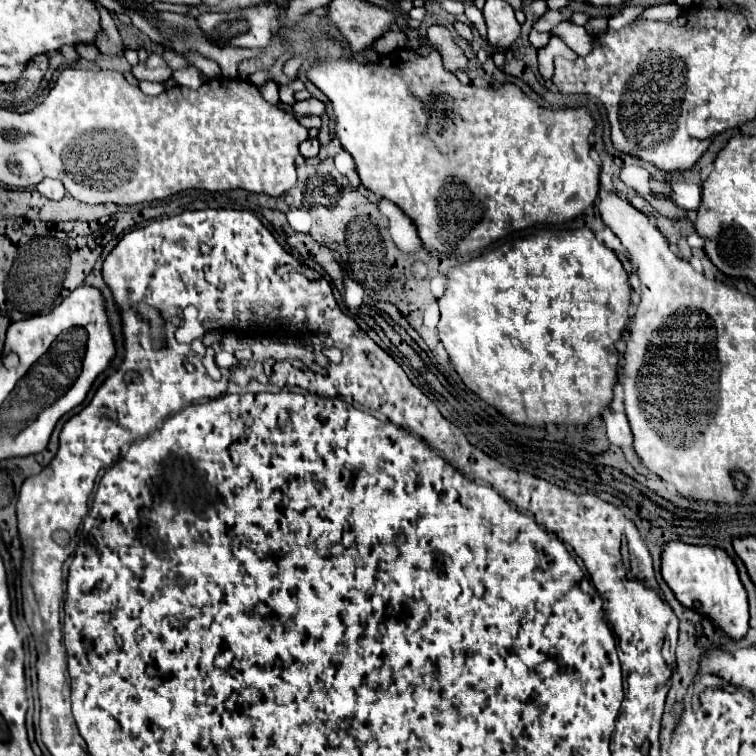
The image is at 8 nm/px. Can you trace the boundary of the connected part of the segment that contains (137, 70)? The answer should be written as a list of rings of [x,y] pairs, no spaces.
[[[149,54],[149,60],[145,64],[137,64],[133,68],[133,76],[137,80],[151,80],[151,82],[165,82],[169,80],[173,70],[165,62],[161,54]]]

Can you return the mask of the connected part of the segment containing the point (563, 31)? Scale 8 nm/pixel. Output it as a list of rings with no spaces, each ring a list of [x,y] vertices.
[[[561,22],[553,28],[553,36],[559,36],[565,40],[565,44],[577,52],[579,56],[587,56],[593,50],[593,40],[591,36],[585,32],[583,26],[575,26],[569,22]]]

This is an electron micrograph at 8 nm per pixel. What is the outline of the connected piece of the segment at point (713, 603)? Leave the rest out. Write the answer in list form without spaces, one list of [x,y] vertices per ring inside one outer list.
[[[679,540],[667,542],[663,548],[661,574],[685,608],[693,608],[693,604],[699,602],[703,614],[717,630],[727,634],[731,640],[741,640],[745,636],[749,628],[747,592],[739,580],[733,560],[725,554],[725,550],[713,546],[691,546]]]

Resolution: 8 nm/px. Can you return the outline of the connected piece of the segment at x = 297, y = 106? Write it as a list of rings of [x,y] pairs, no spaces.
[[[309,98],[303,102],[295,102],[293,112],[295,112],[295,116],[323,116],[325,104],[319,102],[317,98]]]

